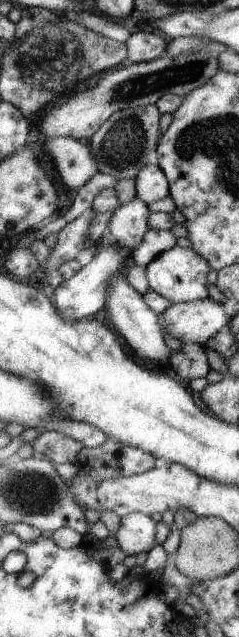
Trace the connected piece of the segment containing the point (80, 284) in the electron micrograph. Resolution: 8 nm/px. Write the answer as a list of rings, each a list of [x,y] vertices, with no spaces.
[[[109,246],[102,250],[97,250],[92,260],[86,266],[82,266],[72,278],[65,279],[56,290],[54,290],[54,302],[56,314],[64,320],[81,320],[92,318],[99,310],[104,307],[110,278],[119,274],[120,267],[124,258],[117,249]]]

